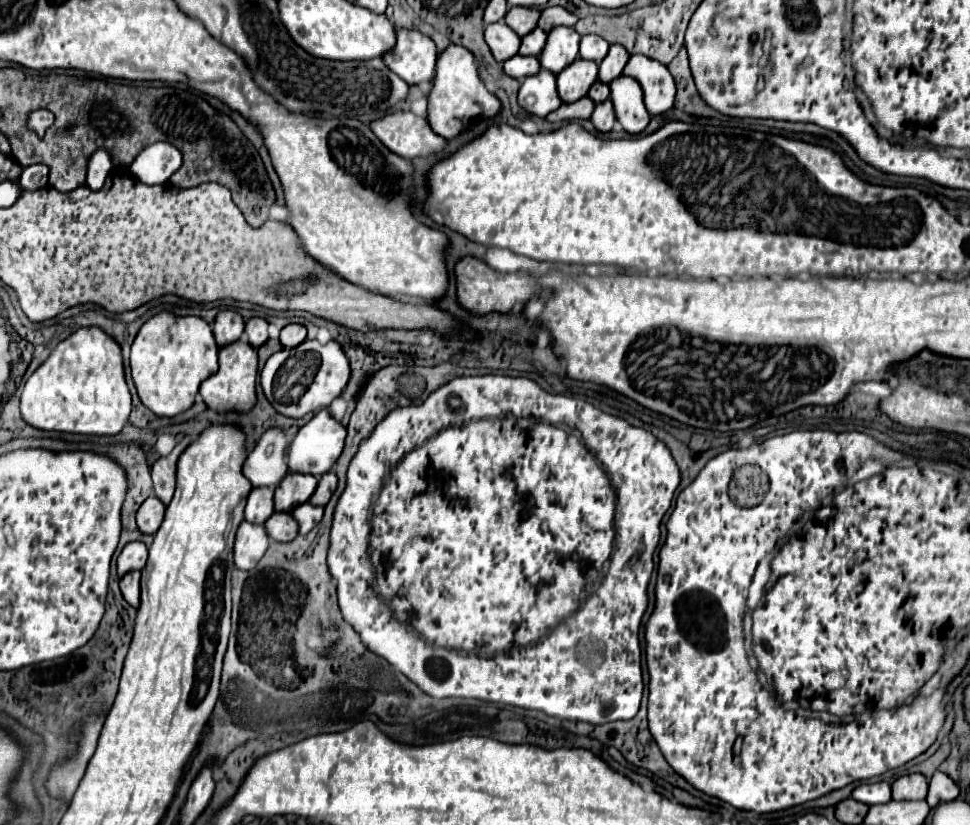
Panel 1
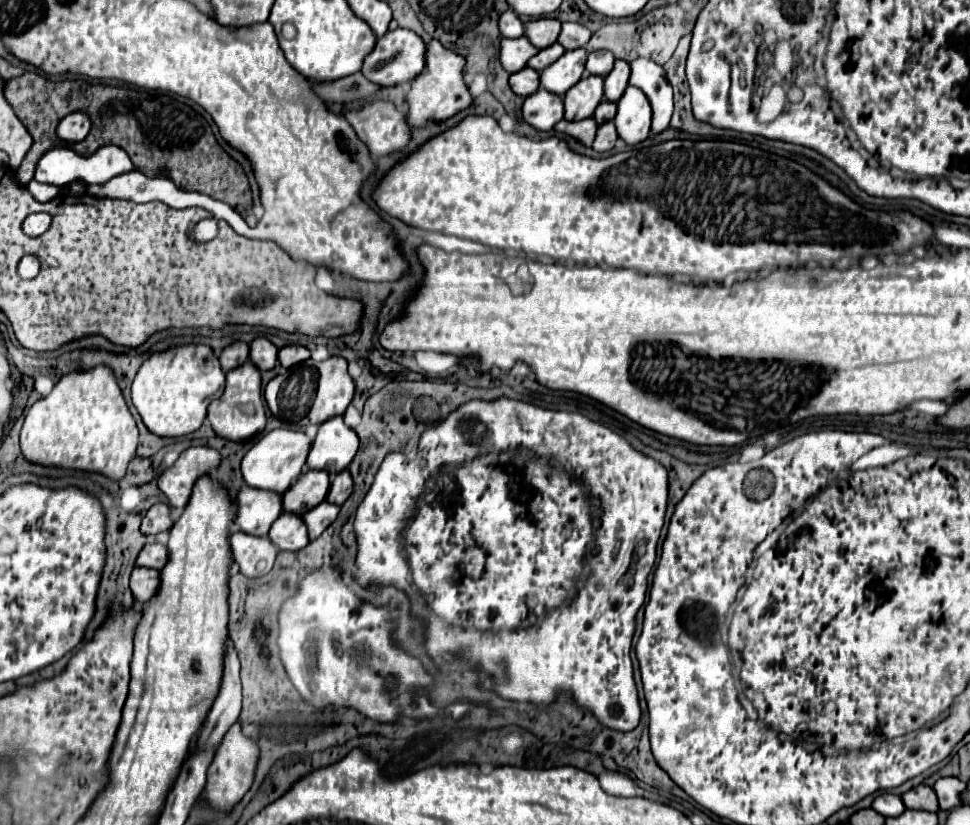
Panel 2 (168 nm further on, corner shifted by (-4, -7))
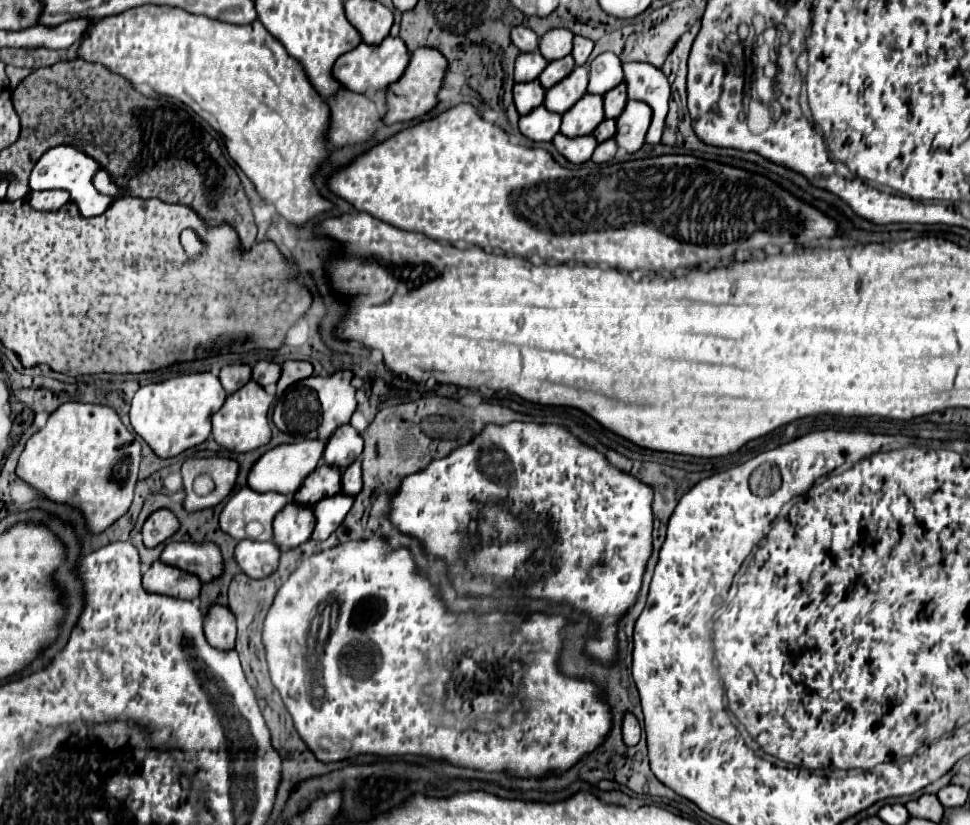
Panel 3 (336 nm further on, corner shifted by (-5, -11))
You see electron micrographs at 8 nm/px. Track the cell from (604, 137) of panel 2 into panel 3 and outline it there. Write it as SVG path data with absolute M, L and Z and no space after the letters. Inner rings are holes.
M611 138L611 140L607 140L607 142L603 142L603 144L599 144L599 146L595 148L591 160L597 162L597 164L609 162L609 160L615 156L615 152L617 152L617 144L615 144L615 140Z

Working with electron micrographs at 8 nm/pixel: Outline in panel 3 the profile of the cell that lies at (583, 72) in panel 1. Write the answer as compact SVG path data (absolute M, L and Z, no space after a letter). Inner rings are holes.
M585 94L573 108L563 114L561 134L567 138L587 136L591 134L601 122L603 116L603 98L595 94Z

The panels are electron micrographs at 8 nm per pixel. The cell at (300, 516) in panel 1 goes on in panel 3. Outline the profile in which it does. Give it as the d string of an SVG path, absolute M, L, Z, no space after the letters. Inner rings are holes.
M343 492L331 496L331 498L323 498L323 502L315 504L315 530L313 530L313 540L327 540L337 528L339 524L345 520L347 512L353 506L353 496L347 496Z

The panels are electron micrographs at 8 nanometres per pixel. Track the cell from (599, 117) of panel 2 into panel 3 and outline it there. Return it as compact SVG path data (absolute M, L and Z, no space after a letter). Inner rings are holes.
M603 120L603 122L595 128L593 136L597 138L597 142L605 142L605 140L613 138L613 136L615 136L615 120Z

